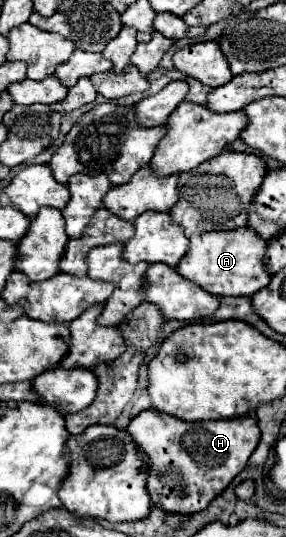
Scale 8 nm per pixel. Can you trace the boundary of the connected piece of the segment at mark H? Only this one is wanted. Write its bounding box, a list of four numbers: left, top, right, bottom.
[125,408,261,516]

